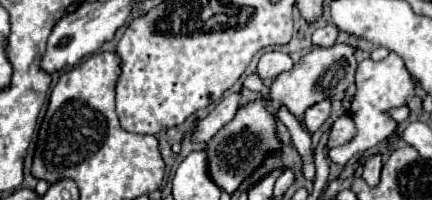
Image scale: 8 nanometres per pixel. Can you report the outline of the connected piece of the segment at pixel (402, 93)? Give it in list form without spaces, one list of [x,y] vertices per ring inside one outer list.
[[[389,54],[381,62],[373,62],[369,58],[363,60],[357,66],[355,82],[357,82],[357,92],[355,92],[355,100],[351,102],[349,114],[351,114],[351,120],[355,122],[357,134],[347,144],[337,146],[337,148],[329,148],[329,154],[327,156],[335,164],[345,164],[351,156],[361,154],[361,152],[373,148],[377,142],[385,140],[395,130],[395,126],[397,126],[387,116],[387,110],[389,108],[397,108],[397,106],[405,106],[407,100],[415,94],[413,78],[411,78],[411,74],[407,74],[407,68],[403,66],[403,60],[397,54]]]

